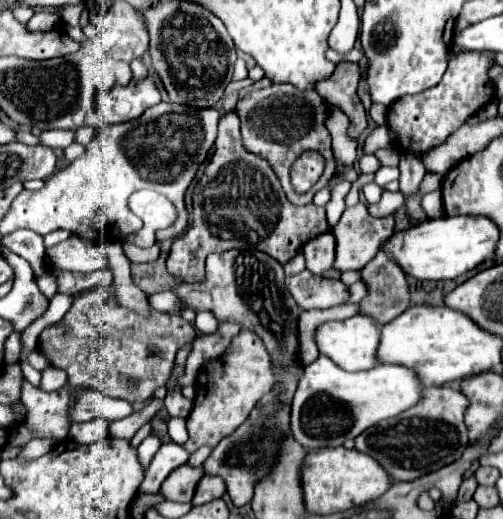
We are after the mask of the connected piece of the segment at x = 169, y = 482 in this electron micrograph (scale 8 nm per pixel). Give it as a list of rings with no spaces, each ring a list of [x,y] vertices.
[[[181,465],[163,481],[163,485],[159,489],[159,495],[167,501],[189,503],[193,499],[195,487],[197,487],[201,477],[203,477],[201,467],[191,469],[189,465]]]

